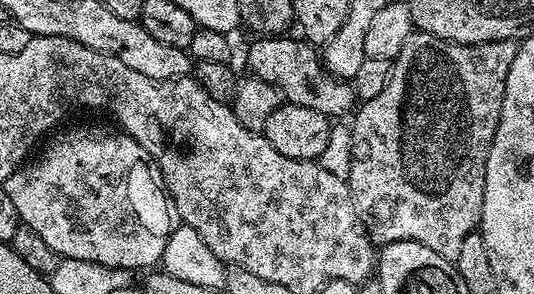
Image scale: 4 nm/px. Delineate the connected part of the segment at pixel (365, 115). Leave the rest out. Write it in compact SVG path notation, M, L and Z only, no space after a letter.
M417 30L411 32L408 42L404 42L404 50L400 50L400 54L390 65L390 77L384 90L380 90L376 98L365 101L352 116L351 170L348 183L352 202L356 206L356 214L360 214L360 222L364 222L371 244L381 246L411 240L420 242L420 246L428 246L428 250L436 250L440 258L451 262L457 261L464 238L468 238L468 234L475 232L482 223L488 150L492 146L492 138L496 138L496 126L500 122L500 110L504 106L508 70L512 70L512 58L516 58L517 53L518 44L513 40L493 40L483 44L457 44L451 40L436 38L427 32Z

